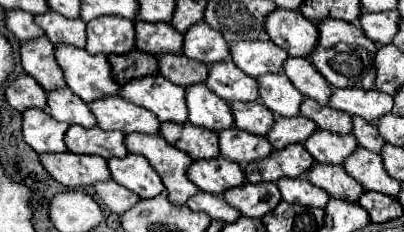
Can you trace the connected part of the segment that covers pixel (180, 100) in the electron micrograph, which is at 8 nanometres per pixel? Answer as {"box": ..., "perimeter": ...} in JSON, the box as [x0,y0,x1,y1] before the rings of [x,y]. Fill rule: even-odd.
{"box":[119,74,187,124],"perimeter":[[[161,74],[129,80],[129,84],[121,86],[119,96],[151,110],[159,118],[159,122],[167,122],[167,120],[177,124],[187,122],[185,90],[165,80]]]}

